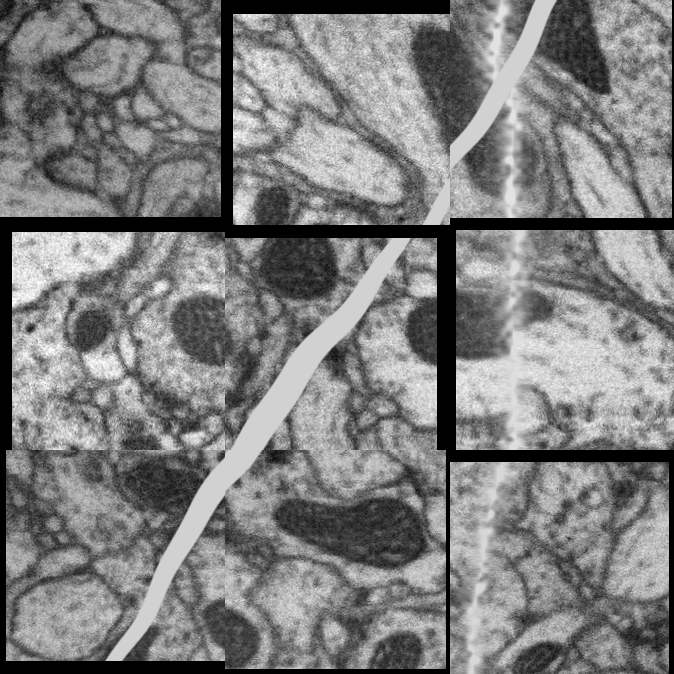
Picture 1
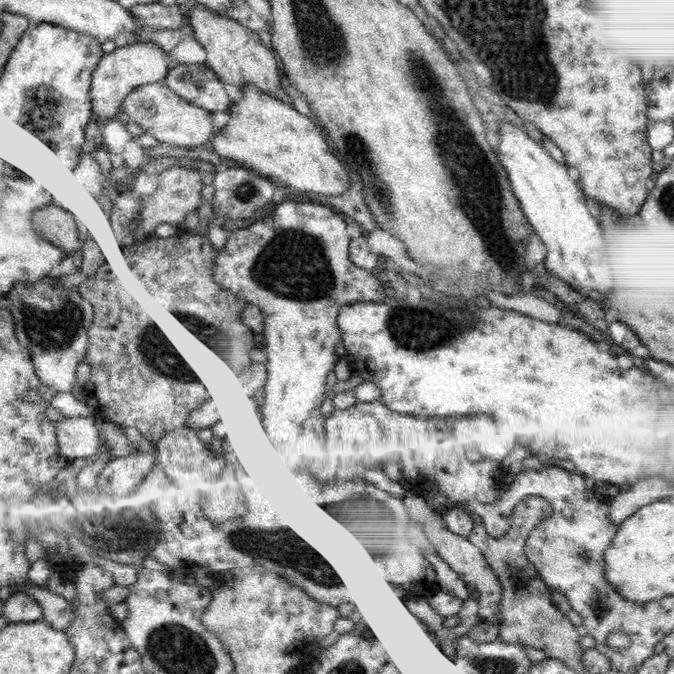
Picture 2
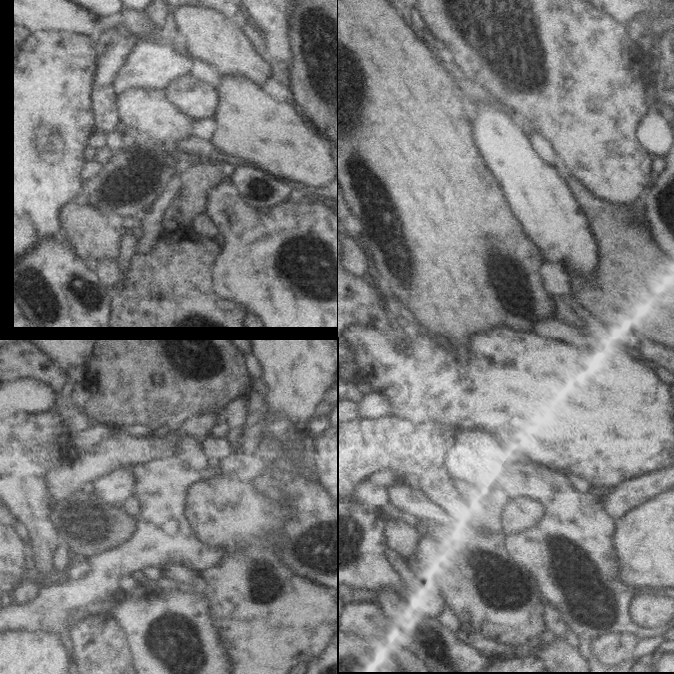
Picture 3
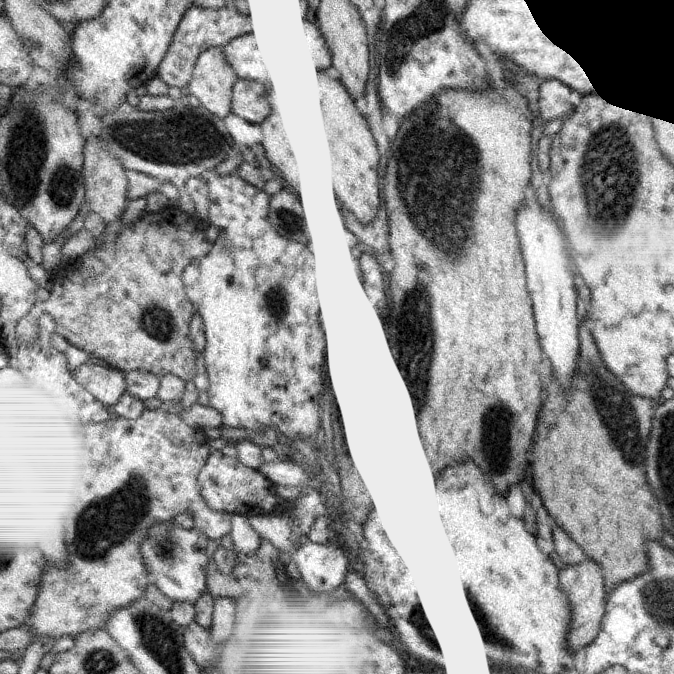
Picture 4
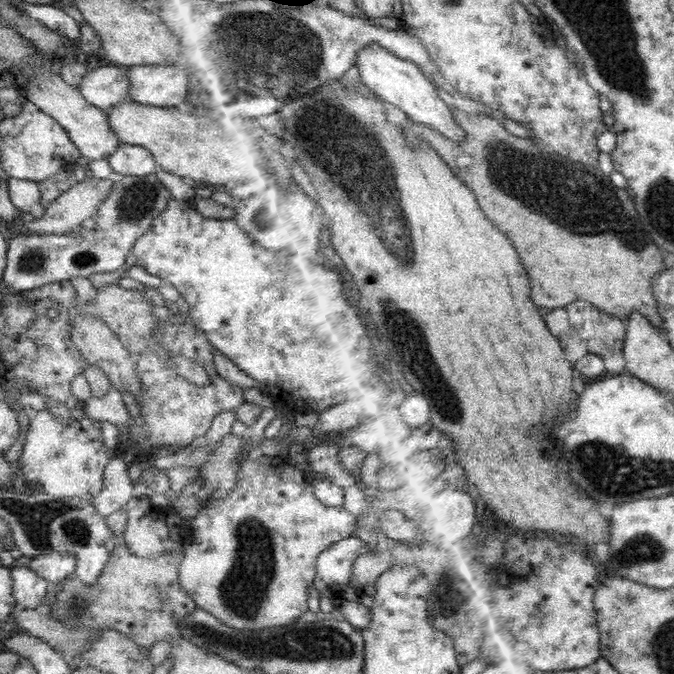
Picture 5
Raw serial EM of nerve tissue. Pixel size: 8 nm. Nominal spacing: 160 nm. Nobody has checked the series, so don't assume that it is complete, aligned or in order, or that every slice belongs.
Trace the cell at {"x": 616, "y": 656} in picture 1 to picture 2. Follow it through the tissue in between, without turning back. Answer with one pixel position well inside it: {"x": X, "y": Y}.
{"x": 529, "y": 614}

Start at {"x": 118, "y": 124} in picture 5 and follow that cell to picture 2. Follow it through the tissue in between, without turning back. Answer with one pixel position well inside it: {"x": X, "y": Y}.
{"x": 262, "y": 132}

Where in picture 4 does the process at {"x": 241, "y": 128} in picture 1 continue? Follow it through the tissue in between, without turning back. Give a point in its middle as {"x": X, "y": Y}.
{"x": 213, "y": 81}

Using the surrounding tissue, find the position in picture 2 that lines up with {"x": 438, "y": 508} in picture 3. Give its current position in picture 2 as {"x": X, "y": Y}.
{"x": 461, "y": 492}

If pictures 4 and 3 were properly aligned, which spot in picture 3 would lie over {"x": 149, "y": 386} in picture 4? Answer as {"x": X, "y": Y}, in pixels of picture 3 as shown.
{"x": 228, "y": 417}

